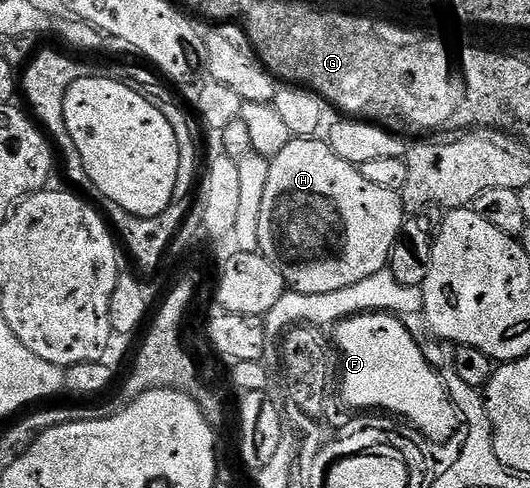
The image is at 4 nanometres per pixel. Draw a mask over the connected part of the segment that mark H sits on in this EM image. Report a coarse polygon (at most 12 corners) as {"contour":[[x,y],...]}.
{"contour":[[322,138],[270,160],[259,252],[304,294],[387,271],[399,193]]}

